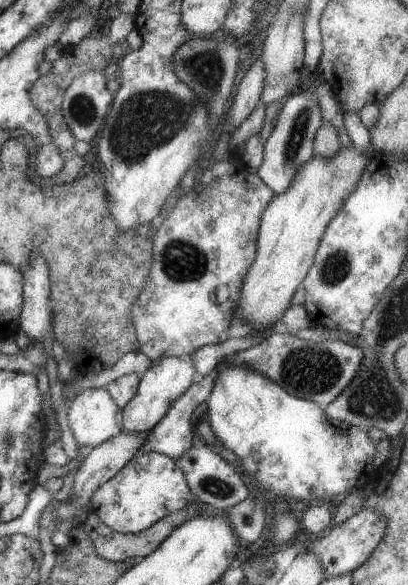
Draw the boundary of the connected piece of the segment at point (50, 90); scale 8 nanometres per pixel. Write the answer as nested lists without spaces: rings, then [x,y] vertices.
[[[85,36],[77,45],[70,45],[63,50],[62,57],[52,62],[52,70],[47,75],[41,75],[29,90],[31,102],[42,112],[42,115],[47,121],[47,126],[56,147],[63,155],[64,165],[58,173],[51,175],[49,178],[44,178],[41,182],[43,186],[53,186],[58,184],[71,184],[76,177],[80,177],[82,169],[84,169],[84,159],[77,154],[75,150],[75,143],[77,139],[72,135],[68,129],[66,122],[62,115],[62,102],[65,91],[72,83],[72,80],[82,75],[84,72],[95,71],[102,72],[112,64],[112,51],[114,43],[108,41],[108,37],[92,37]]]

